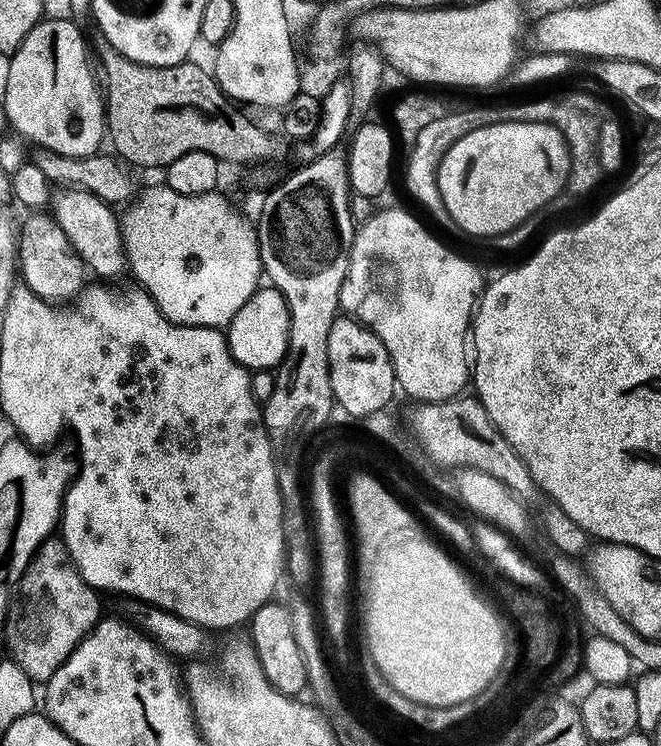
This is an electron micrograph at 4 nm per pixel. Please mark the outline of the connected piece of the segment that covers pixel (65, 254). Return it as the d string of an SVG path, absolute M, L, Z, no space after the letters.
M36 210L21 223L18 228L18 272L23 283L27 284L38 298L57 306L75 301L84 291L86 265L83 258L76 253L70 239L63 233L62 226L55 215L44 210Z

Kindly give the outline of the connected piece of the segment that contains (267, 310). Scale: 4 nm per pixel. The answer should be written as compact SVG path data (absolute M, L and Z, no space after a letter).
M271 286L257 290L248 299L246 306L242 306L238 314L234 314L234 318L228 323L226 335L230 354L242 367L249 370L275 370L286 354L290 338L290 310L286 298L282 298L282 294Z

